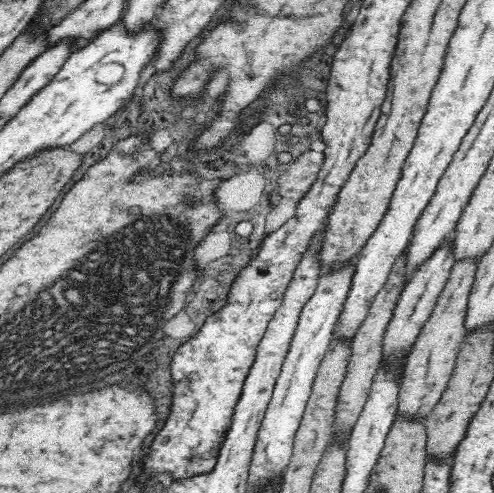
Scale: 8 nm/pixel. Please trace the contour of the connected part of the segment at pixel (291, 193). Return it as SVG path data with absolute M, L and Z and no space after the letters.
M309 149L293 158L276 181L279 196L300 202L312 188L324 162L324 153Z

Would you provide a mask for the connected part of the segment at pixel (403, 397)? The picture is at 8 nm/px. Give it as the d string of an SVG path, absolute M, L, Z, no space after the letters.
M472 257L461 258L453 264L448 282L439 294L432 314L424 323L406 358L397 414L425 419L446 390L456 366L460 346L467 333L465 318L468 314L468 298L472 284L476 280L476 268L478 260Z

